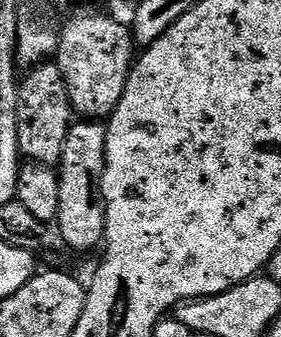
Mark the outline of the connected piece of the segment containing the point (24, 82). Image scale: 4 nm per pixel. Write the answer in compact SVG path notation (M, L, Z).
M54 63L27 70L19 82L18 91L18 147L25 162L59 166L66 147L66 135L74 124L74 114L66 79Z

